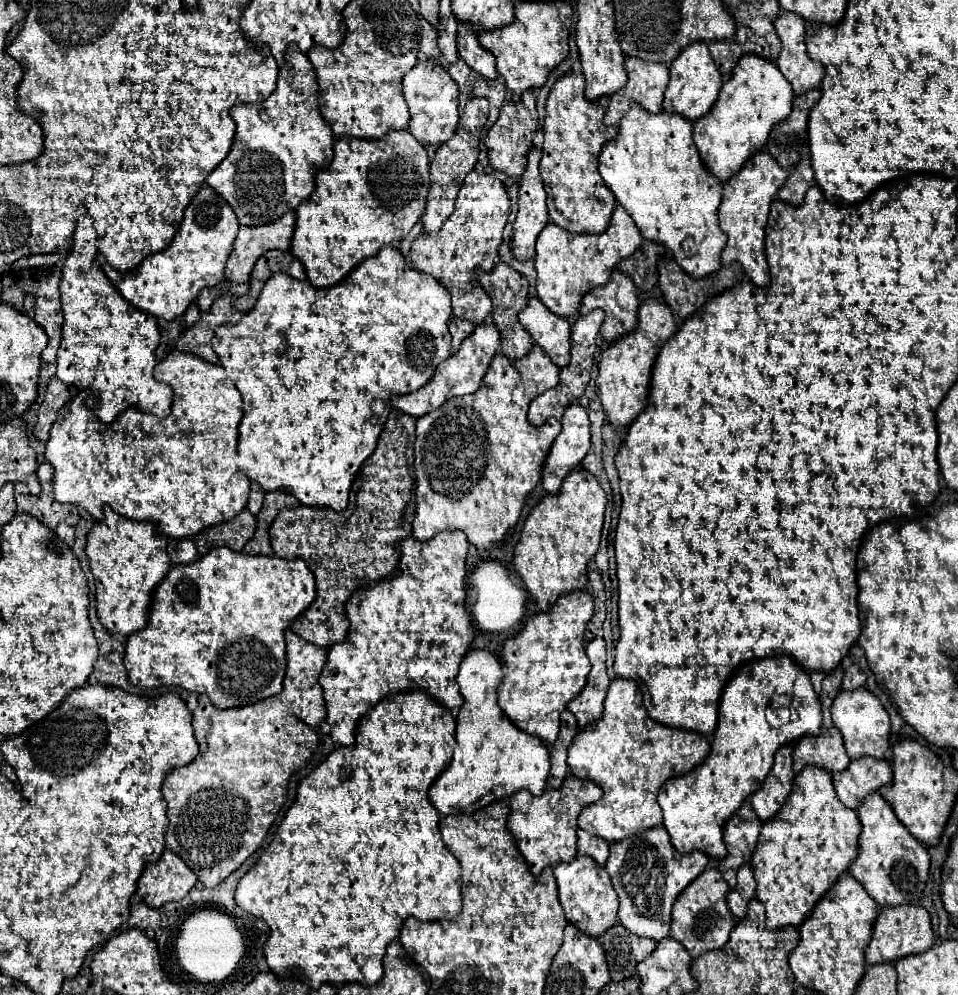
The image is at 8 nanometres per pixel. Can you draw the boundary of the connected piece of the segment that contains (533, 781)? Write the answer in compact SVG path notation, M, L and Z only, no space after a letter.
M469 650L459 666L457 684L465 702L457 714L457 748L447 770L429 788L431 804L445 816L475 812L519 790L529 790L533 796L545 792L551 768L547 746L537 736L521 732L503 714L497 704L501 680L501 664L487 650Z

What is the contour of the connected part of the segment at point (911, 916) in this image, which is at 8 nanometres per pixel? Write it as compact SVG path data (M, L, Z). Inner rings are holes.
M893 906L883 908L873 930L873 940L865 950L867 964L883 964L897 962L899 958L927 952L935 944L935 934L931 928L931 916L921 906Z

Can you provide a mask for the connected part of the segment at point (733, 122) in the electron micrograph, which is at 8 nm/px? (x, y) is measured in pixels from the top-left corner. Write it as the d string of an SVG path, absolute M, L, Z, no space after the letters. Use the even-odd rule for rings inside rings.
M743 56L733 68L731 78L723 82L711 112L693 124L693 140L709 174L721 184L735 176L753 152L761 152L771 128L791 114L791 104L791 84L787 84L779 68L759 56Z

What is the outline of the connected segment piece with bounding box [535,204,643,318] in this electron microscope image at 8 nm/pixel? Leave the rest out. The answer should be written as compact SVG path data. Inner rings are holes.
M615 206L609 228L603 234L587 236L587 234L571 234L563 232L563 228L555 224L547 224L537 240L535 254L535 270L537 270L537 298L557 316L573 318L579 310L579 304L591 288L607 284L611 272L617 268L621 260L633 256L633 252L641 246L641 234L633 224L631 216Z

